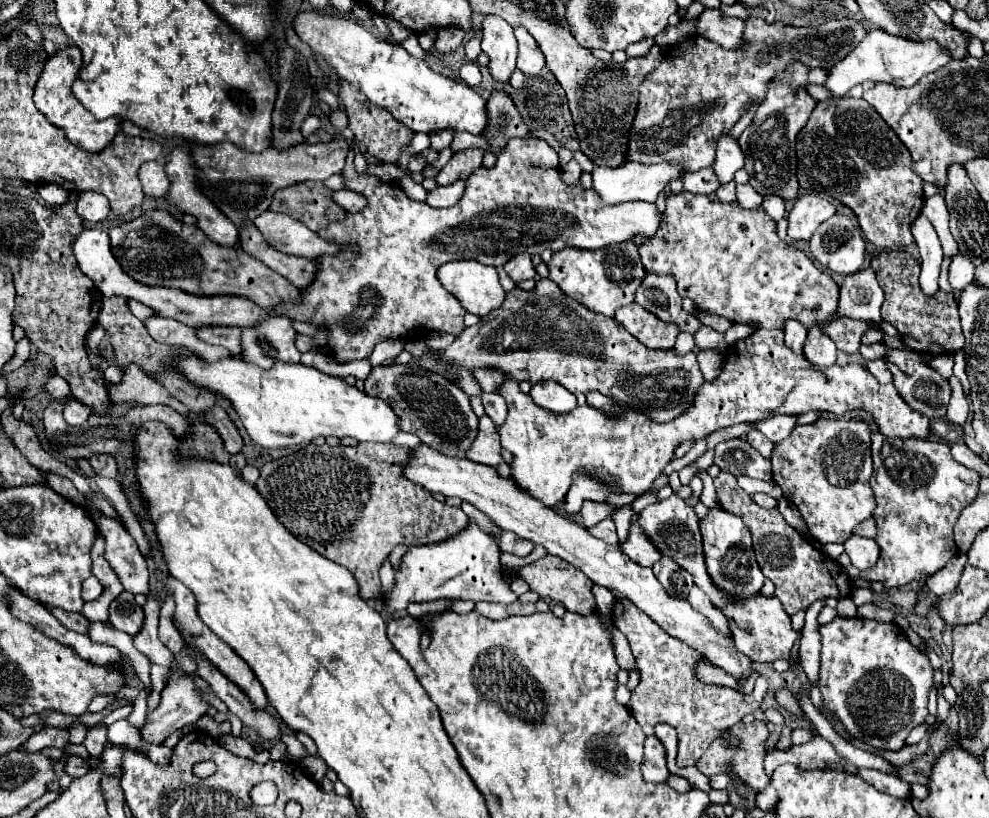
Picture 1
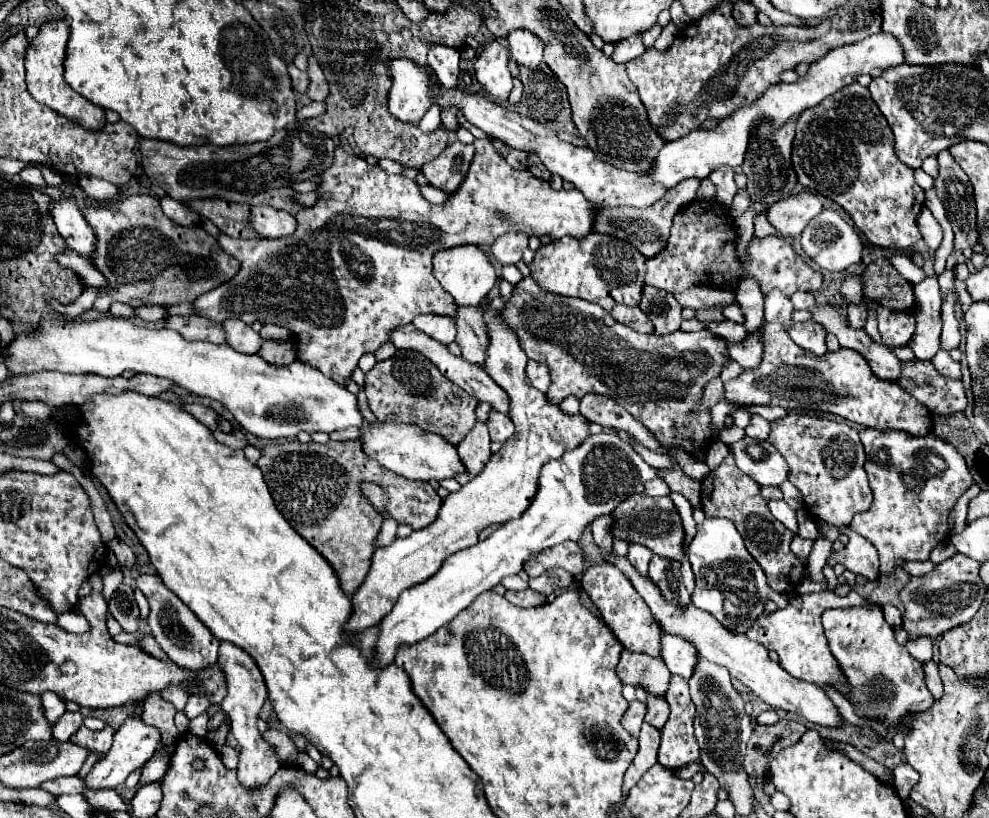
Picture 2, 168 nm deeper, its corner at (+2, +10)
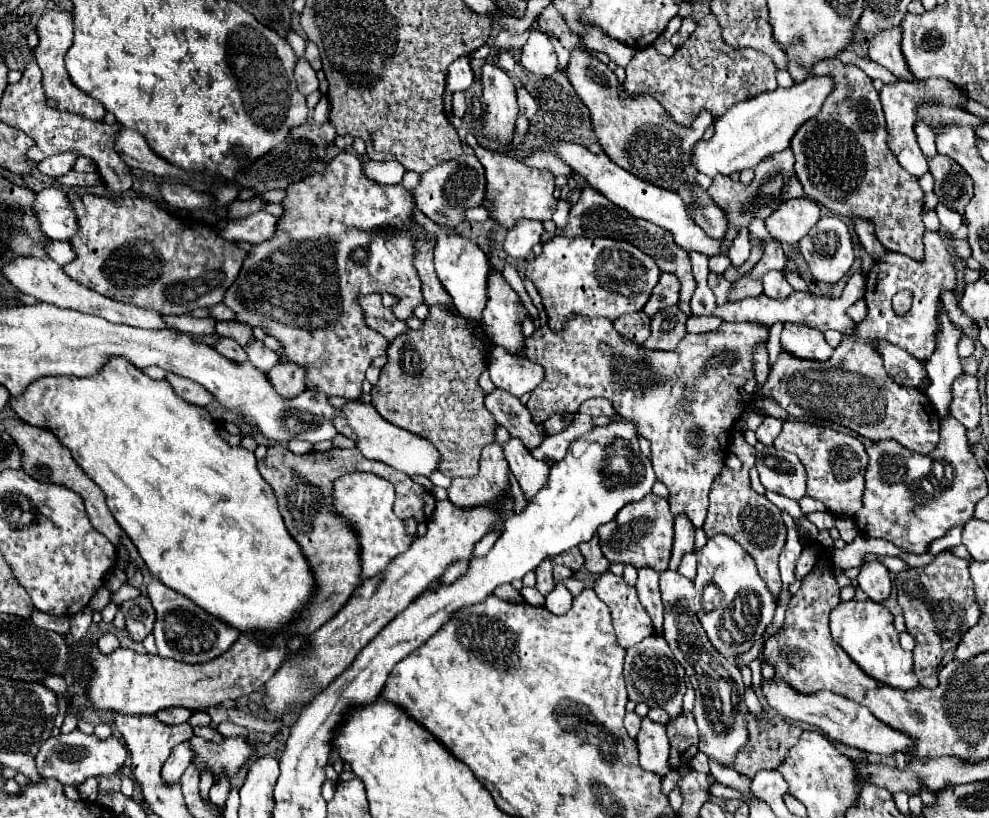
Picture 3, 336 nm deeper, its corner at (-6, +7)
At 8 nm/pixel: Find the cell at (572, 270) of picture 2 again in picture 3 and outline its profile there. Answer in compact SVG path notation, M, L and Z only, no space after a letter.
M553 236L543 244L541 256L535 256L525 270L525 276L531 278L543 298L547 324L553 330L561 330L561 322L571 314L587 318L607 316L615 320L625 312L643 310L659 274L661 270L655 266L655 260L633 244L611 238L591 240L583 236Z

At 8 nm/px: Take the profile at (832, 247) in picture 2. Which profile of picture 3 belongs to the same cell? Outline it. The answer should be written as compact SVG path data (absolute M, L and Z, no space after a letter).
M823 216L811 228L811 234L807 234L807 238L803 238L799 242L799 250L801 250L803 258L805 258L805 262L809 264L813 276L817 280L821 280L821 282L839 282L851 270L851 266L855 262L853 238L849 234L847 224L839 216Z

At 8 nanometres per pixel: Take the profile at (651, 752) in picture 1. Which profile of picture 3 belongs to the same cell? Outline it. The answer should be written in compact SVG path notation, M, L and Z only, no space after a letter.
M643 718L641 732L637 736L641 768L647 772L655 772L665 776L669 772L669 738L665 734L665 726L657 724L649 718Z

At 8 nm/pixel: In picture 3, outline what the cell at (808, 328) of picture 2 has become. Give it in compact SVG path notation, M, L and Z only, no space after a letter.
M785 324L781 344L789 354L809 360L829 360L833 354L833 348L825 342L825 336L819 330L801 324Z

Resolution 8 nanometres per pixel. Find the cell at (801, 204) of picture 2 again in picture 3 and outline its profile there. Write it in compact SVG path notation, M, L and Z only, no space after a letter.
M795 198L783 202L767 220L769 234L779 242L797 244L819 220L819 204L809 198Z

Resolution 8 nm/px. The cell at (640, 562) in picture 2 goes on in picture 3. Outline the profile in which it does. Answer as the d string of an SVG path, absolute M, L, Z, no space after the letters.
M643 566L643 570L639 570L635 588L637 588L641 604L647 608L653 620L655 632L659 634L663 628L663 602L659 594L659 574L655 574L655 570L651 570L649 566Z

